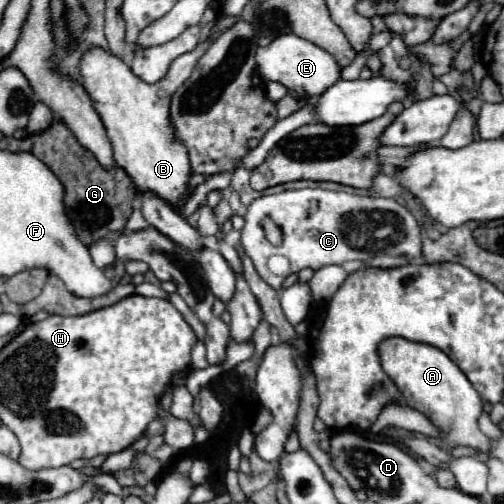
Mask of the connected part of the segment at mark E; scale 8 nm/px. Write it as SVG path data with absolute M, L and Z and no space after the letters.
M282 34L274 38L268 46L256 48L256 70L264 80L276 80L284 84L288 90L298 92L300 96L320 96L326 88L340 80L342 68L338 62L316 44L296 36L296 34Z

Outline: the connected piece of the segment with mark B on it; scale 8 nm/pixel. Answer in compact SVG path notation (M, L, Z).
M214 38L198 44L192 52L176 58L168 70L168 74L158 84L142 82L130 66L122 62L122 58L114 56L104 48L88 48L80 58L80 76L82 86L88 92L94 110L100 114L106 136L110 138L114 150L114 162L122 166L136 184L136 190L154 190L160 198L166 198L172 206L186 194L186 184L190 178L188 154L174 142L174 134L170 134L170 98L178 86L190 78L190 70L194 70L194 62L202 56L202 50L210 46Z

